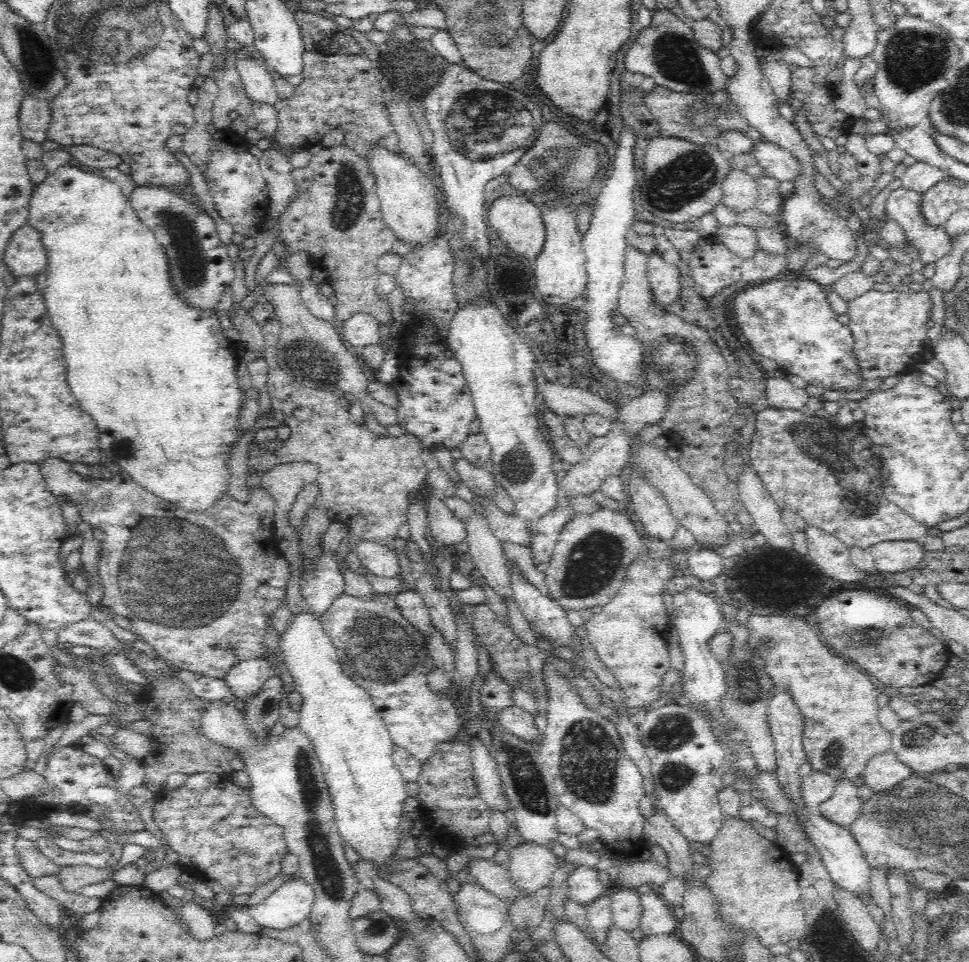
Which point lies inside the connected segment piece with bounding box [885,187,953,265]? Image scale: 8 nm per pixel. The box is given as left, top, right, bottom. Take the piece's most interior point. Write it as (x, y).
(931, 244)

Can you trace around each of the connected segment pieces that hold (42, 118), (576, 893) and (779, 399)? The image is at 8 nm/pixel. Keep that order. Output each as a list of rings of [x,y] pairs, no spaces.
[[[26,94],[20,109],[19,125],[24,139],[39,143],[46,141],[46,132],[50,126],[50,105]]]
[[[579,866],[569,872],[566,889],[568,897],[580,904],[588,905],[607,893],[610,885],[604,885],[598,877],[595,867]]]
[[[768,375],[766,380],[766,398],[772,408],[805,410],[809,395],[803,388],[794,387],[786,378]]]

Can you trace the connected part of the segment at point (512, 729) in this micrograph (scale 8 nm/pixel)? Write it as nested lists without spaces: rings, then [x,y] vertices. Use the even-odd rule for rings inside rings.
[[[516,705],[498,710],[496,720],[502,725],[503,730],[518,738],[525,739],[527,742],[542,741],[532,715]]]

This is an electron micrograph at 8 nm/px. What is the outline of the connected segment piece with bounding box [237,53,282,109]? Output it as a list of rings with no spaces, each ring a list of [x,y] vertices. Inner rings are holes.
[[[242,53],[237,58],[237,69],[244,83],[245,93],[252,103],[266,103],[272,107],[282,100],[276,92],[270,70],[263,61],[250,61]]]

